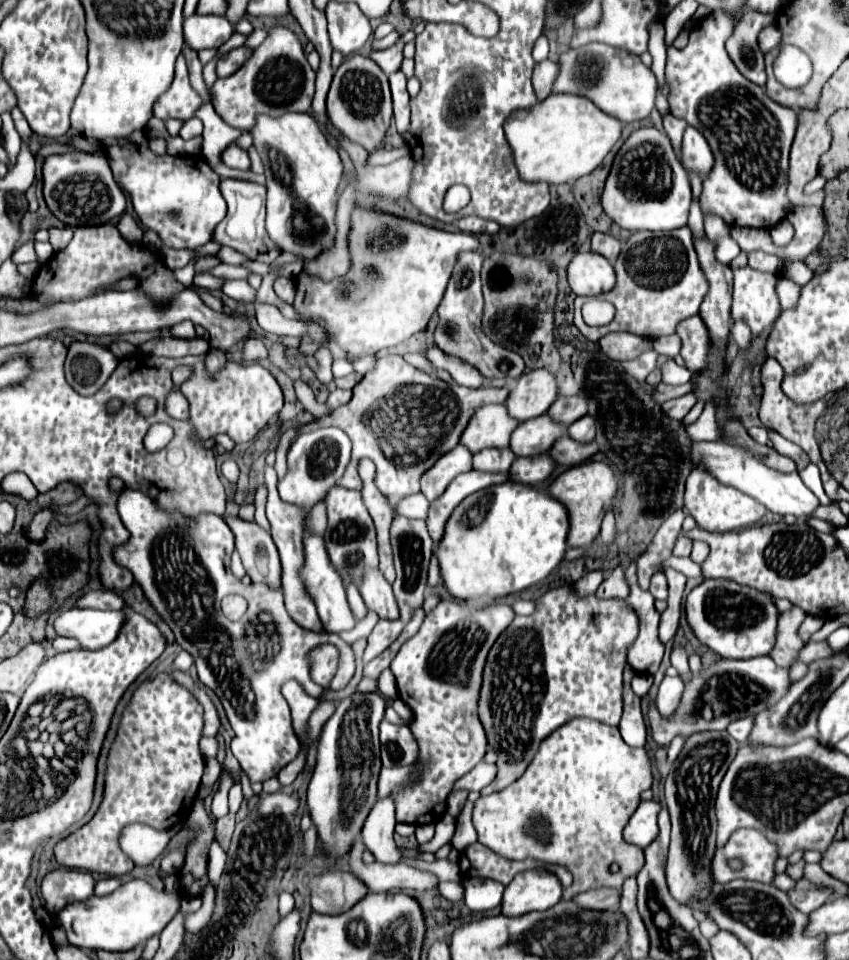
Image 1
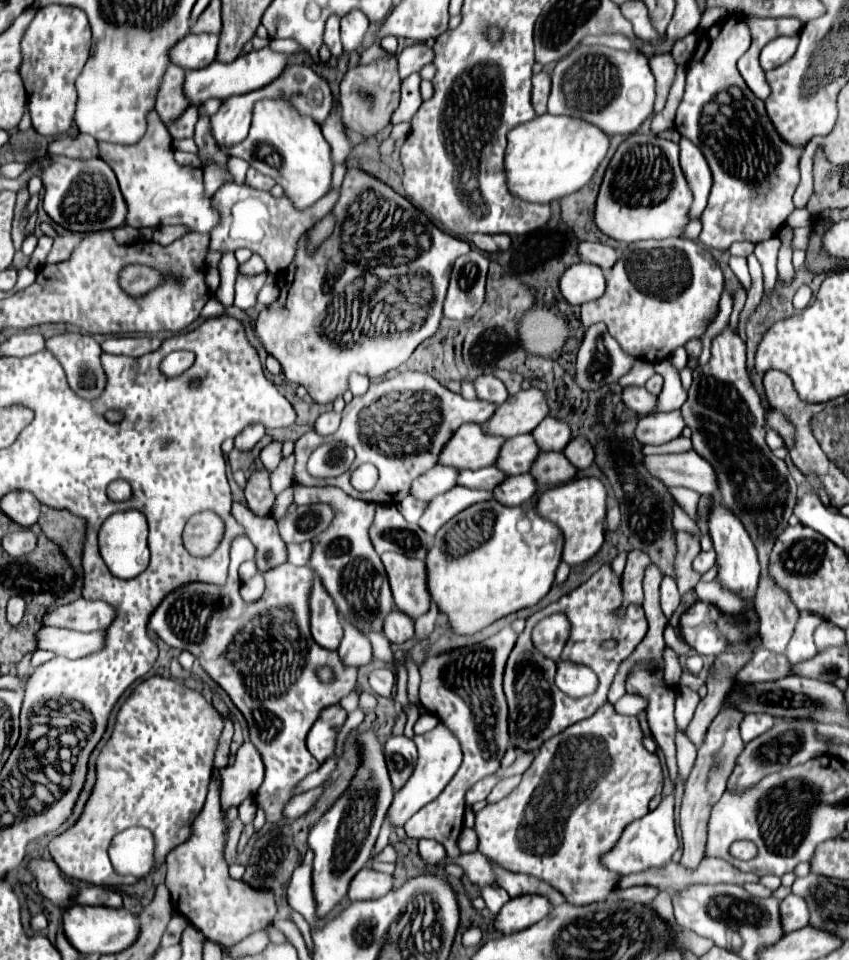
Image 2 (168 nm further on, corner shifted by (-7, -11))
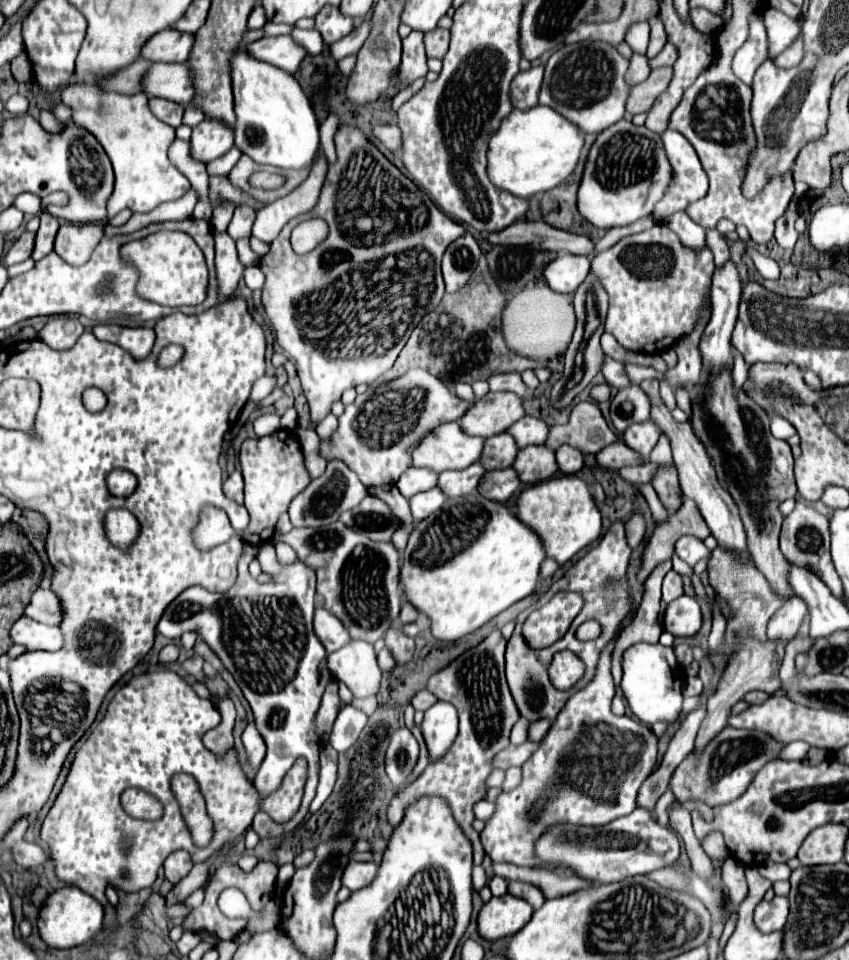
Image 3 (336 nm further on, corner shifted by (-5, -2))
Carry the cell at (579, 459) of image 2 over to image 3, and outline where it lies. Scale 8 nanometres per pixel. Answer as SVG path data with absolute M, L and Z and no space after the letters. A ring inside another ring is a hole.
M561 445L555 453L555 459L557 459L559 471L563 471L567 475L573 475L583 467L583 453L569 445Z

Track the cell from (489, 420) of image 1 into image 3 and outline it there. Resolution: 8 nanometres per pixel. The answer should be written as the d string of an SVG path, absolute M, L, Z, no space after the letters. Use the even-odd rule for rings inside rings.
M451 421L433 429L411 453L413 467L425 467L435 473L447 469L465 469L479 461L483 451L481 437L471 437L459 429L459 423Z

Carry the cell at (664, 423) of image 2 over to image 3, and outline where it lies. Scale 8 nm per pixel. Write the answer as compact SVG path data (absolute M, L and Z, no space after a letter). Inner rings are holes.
M649 419L649 421L645 421L645 423L635 423L635 425L631 425L631 427L623 433L623 443L627 443L635 453L639 453L639 457L647 463L647 461L649 461L649 453L653 451L659 435L661 435L659 427Z

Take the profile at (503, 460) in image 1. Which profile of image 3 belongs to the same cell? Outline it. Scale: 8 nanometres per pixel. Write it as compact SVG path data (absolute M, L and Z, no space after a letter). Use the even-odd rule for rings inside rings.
M473 463L463 471L443 471L443 473L439 473L437 487L447 497L469 495L469 493L473 493L477 489L477 483L483 477L483 473L485 473L485 469L479 463Z

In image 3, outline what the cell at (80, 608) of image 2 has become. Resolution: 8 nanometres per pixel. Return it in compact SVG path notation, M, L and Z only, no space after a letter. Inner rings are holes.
M37 589L31 595L29 605L25 607L25 615L39 621L39 623L47 623L47 625L59 625L61 621L61 607L59 601L55 597L55 593L51 593L51 589Z

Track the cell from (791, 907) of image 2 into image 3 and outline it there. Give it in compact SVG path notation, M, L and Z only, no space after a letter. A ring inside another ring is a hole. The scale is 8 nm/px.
M775 897L773 901L761 901L755 907L753 923L761 933L779 931L787 921L787 913L789 913L787 897Z

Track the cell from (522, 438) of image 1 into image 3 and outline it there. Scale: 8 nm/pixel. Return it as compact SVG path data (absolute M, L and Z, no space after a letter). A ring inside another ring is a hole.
M499 433L495 437L485 439L483 445L483 453L479 457L479 463L487 469L487 471L495 471L495 469L507 469L513 465L515 455L517 455L517 445L513 441L511 435L507 433Z

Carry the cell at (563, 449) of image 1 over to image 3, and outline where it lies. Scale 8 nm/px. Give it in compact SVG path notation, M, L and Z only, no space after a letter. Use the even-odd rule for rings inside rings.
M529 445L525 449L519 449L513 469L521 483L535 485L537 481L547 481L557 473L557 461L555 451L545 445Z

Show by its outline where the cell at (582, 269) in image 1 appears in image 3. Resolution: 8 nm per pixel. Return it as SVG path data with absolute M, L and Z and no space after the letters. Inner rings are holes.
M563 253L543 269L543 279L557 293L575 293L575 289L585 281L591 269L591 261L581 255Z

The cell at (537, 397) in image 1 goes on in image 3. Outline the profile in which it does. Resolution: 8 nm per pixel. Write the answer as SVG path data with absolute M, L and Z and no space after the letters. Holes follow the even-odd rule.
M489 391L467 409L467 413L459 419L459 427L463 433L487 439L503 433L523 415L523 401L515 393Z

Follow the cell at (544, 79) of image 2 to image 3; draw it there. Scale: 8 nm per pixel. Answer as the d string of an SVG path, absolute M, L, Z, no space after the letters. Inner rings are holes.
M535 65L521 71L511 81L511 105L515 109L531 109L537 105L539 89L543 81L543 65Z

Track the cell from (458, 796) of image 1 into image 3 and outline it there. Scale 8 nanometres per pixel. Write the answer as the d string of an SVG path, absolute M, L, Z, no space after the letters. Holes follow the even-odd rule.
M525 741L521 745L509 745L505 751L501 751L495 757L495 769L509 769L515 765L521 767L539 745L541 743L535 743L535 741Z

